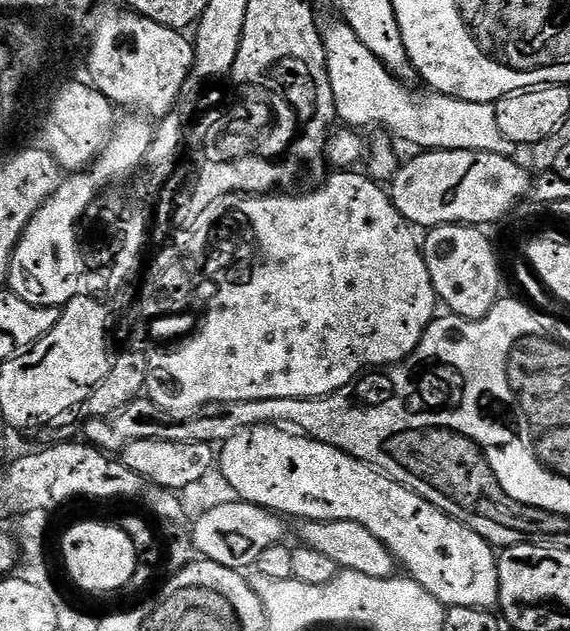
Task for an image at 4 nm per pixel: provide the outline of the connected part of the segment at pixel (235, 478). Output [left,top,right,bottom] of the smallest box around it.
[218,424,500,610]

